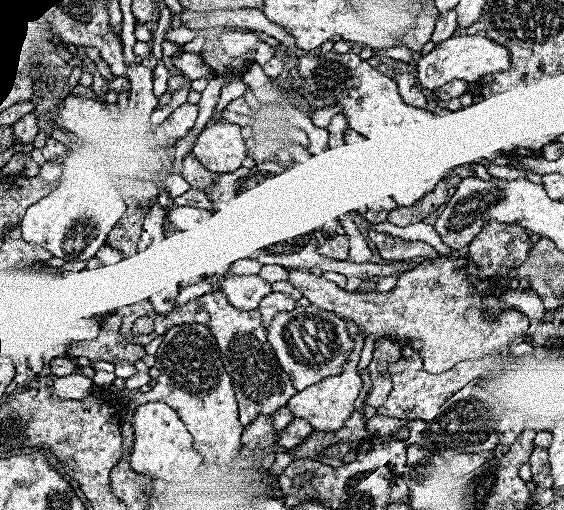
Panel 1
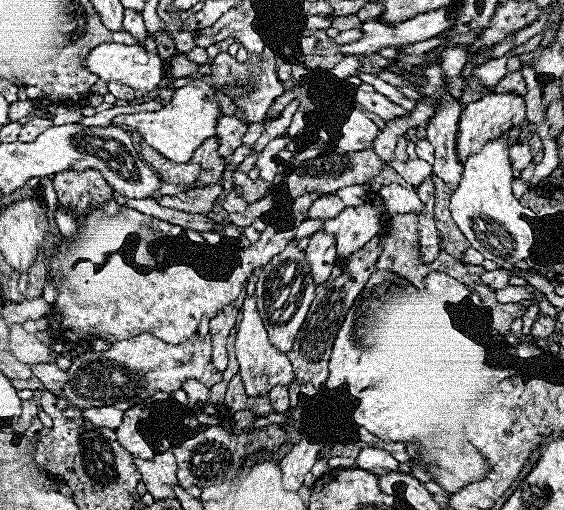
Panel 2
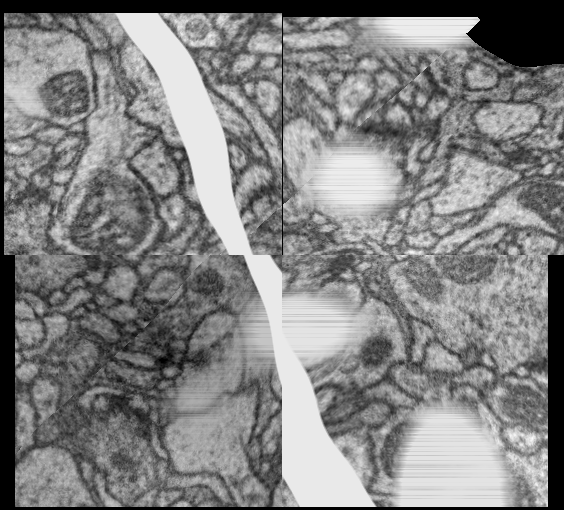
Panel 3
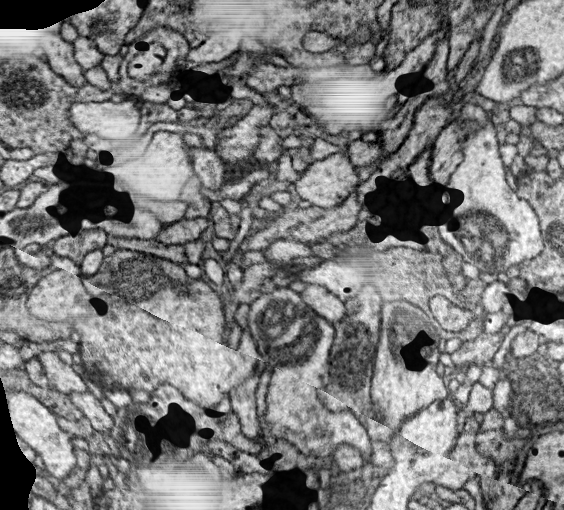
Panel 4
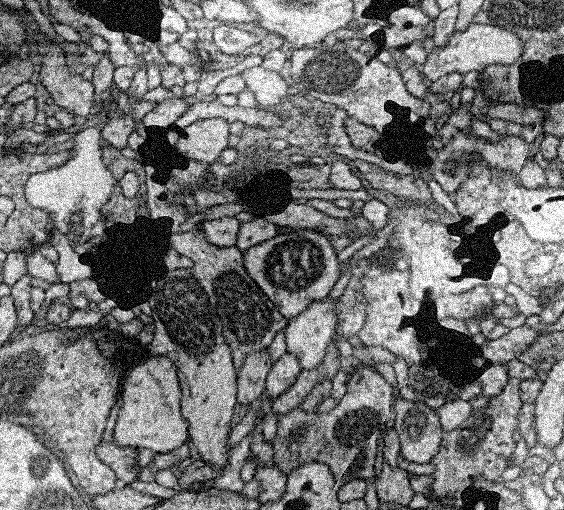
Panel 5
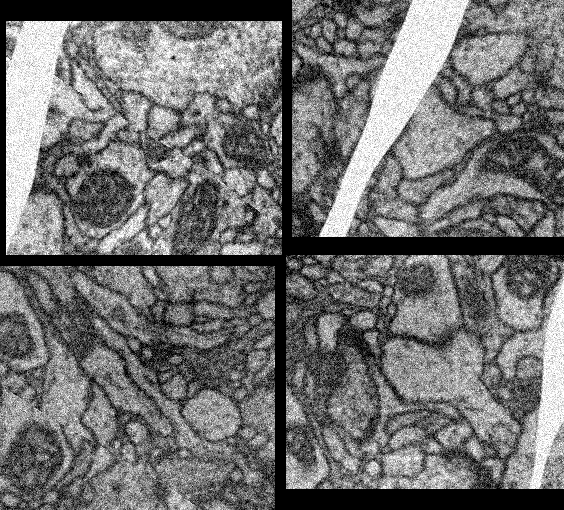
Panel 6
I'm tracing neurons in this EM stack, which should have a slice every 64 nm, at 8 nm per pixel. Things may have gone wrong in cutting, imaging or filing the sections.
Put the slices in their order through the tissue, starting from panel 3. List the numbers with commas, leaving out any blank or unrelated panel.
3, 6, 4, 2, 1, 5

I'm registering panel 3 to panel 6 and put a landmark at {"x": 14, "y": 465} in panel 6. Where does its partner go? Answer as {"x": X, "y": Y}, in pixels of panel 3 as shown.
{"x": 85, "y": 236}

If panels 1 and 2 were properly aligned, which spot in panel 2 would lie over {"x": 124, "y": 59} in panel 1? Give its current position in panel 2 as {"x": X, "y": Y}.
{"x": 459, "y": 49}

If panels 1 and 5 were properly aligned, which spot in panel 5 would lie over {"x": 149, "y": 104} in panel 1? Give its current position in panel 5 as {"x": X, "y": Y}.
{"x": 143, "y": 92}

